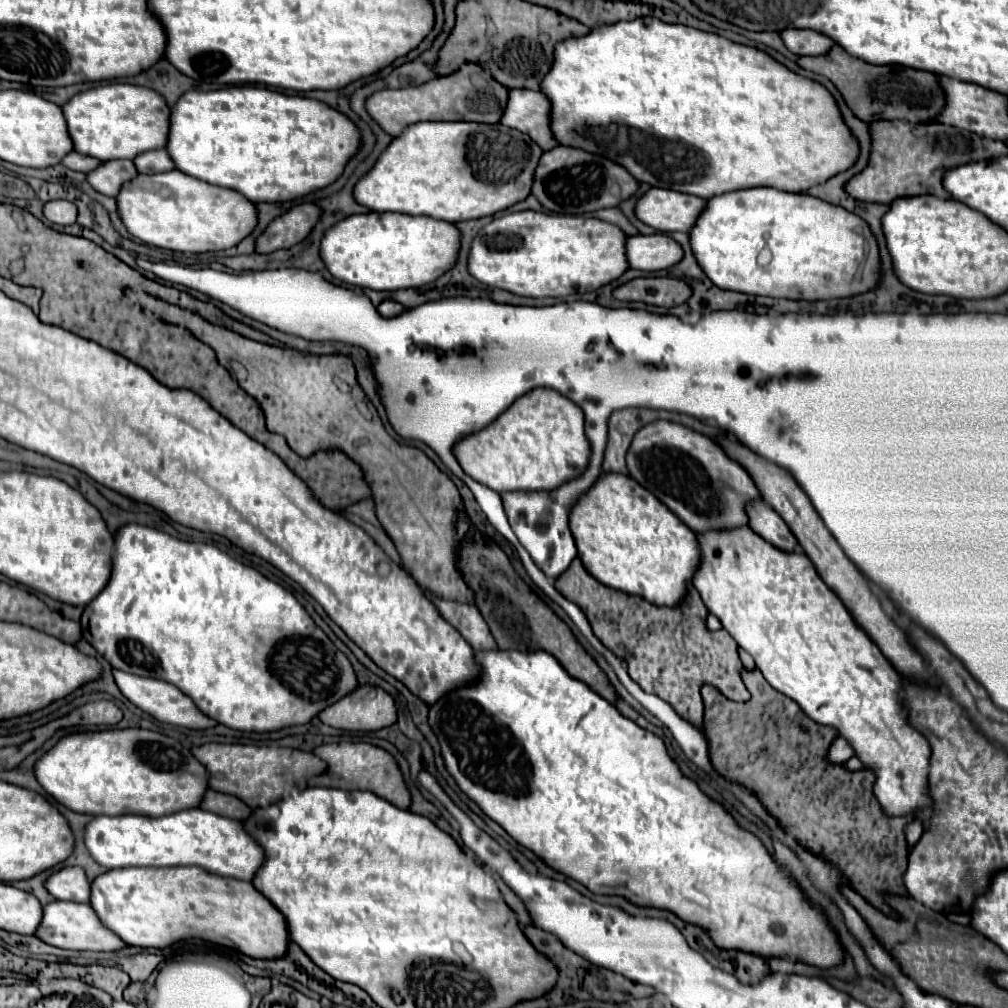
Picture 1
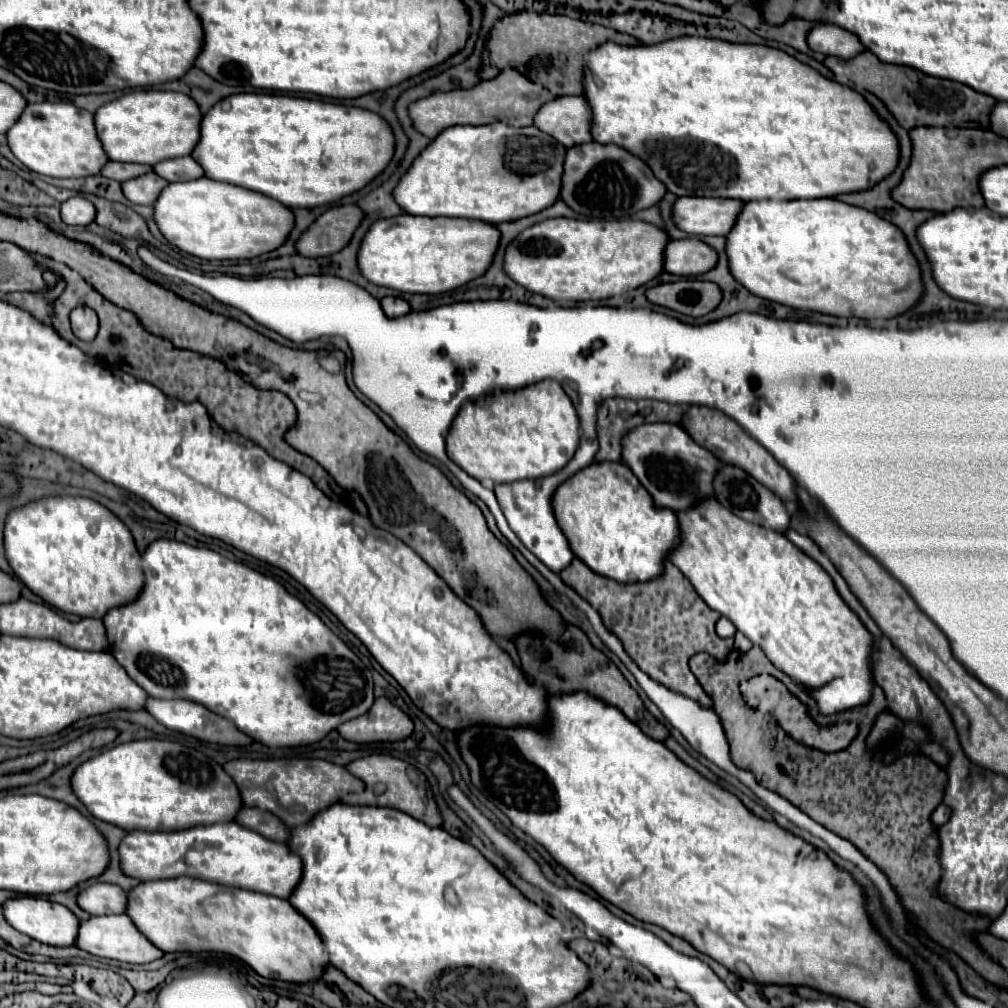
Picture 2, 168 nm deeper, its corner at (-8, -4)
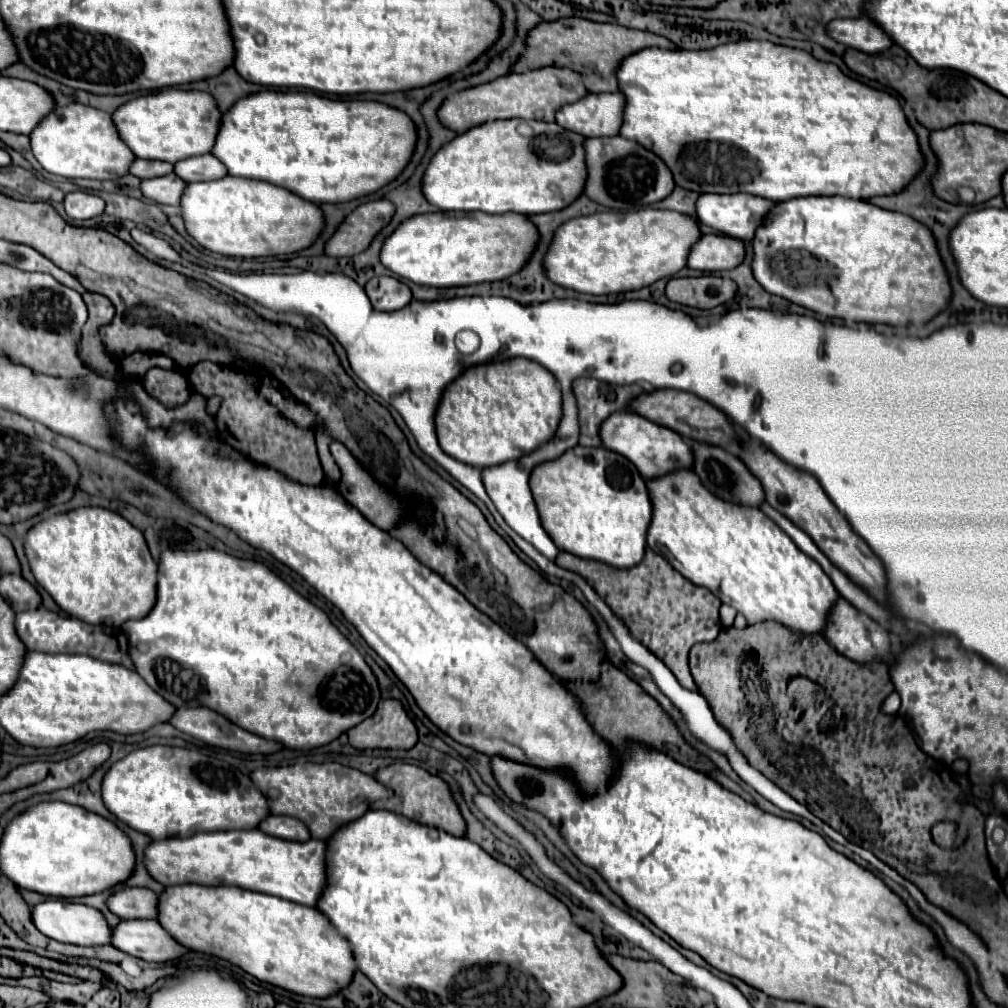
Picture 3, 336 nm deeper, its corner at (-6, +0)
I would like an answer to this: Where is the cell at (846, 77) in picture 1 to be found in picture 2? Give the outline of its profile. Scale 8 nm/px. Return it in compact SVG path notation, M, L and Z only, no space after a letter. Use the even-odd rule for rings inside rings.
M861 52L857 54L857 58L851 58L851 60L827 58L825 64L829 64L829 68L837 76L845 76L855 84L875 92L887 104L887 108L893 112L899 124L907 128L915 128L915 126L987 128L991 108L997 104L995 98L981 94L961 82L927 76L911 66L901 66L901 80L899 80L899 66L883 64L873 52Z

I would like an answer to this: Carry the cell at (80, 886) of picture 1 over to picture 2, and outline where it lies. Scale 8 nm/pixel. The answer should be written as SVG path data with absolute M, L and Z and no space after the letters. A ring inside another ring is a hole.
M95 882L85 892L79 894L77 902L85 912L89 912L93 916L125 914L125 910L127 910L127 892L121 886L115 886L115 884Z

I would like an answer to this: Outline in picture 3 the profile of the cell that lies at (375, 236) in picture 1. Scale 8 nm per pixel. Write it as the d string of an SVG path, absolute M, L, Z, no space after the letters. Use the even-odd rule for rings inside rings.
M431 212L431 214L417 214L403 220L395 232L391 232L381 246L379 260L381 264L391 270L393 274L411 280L421 286L435 286L435 288L451 288L451 286L469 286L481 282L503 280L521 270L525 260L529 258L533 246L537 242L537 228L527 222L527 216L519 214L503 214L503 216L489 216L485 212Z

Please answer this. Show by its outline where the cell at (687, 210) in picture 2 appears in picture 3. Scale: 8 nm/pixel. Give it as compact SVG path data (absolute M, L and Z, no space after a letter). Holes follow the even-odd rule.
M701 194L695 214L699 222L721 234L751 240L771 206L771 200L751 194Z

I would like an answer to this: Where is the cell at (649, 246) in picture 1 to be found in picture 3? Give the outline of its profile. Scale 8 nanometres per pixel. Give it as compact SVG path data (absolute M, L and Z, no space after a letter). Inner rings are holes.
M721 234L701 236L687 256L687 266L701 272L721 272L737 266L745 256L745 248L737 238Z

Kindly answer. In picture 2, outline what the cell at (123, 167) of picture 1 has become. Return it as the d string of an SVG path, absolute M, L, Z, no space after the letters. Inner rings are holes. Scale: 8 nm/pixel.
M155 172L133 178L123 182L123 192L127 196L127 200L131 200L133 204L143 204L143 206L153 206L155 200L159 198L161 190L167 186L169 182L159 178Z

